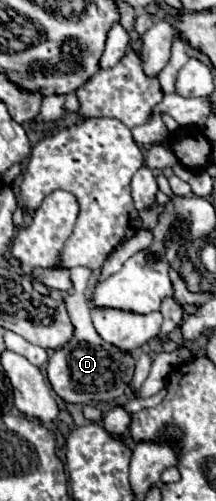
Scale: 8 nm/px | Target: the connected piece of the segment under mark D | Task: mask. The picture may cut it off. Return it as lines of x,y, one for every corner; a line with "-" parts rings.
74,291
70,295
62,297
68,315
76,327
74,339
68,341
68,345
64,345
62,349
58,349
50,361
48,361
48,379
52,383
52,389
66,401
66,403
100,403
100,401
114,401
120,395
126,393
126,387
130,387
132,383
132,375
134,375
134,357
128,351
122,351
118,347
114,347
112,343
104,341
90,319
88,313
88,299
84,295
84,291

